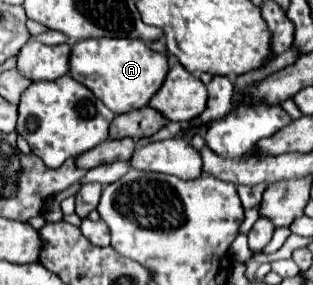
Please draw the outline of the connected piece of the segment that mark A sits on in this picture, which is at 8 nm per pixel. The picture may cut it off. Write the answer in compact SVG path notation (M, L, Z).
M84 38L72 44L70 76L84 84L114 114L124 114L148 104L162 86L168 72L164 54L150 50L142 40L126 38Z

